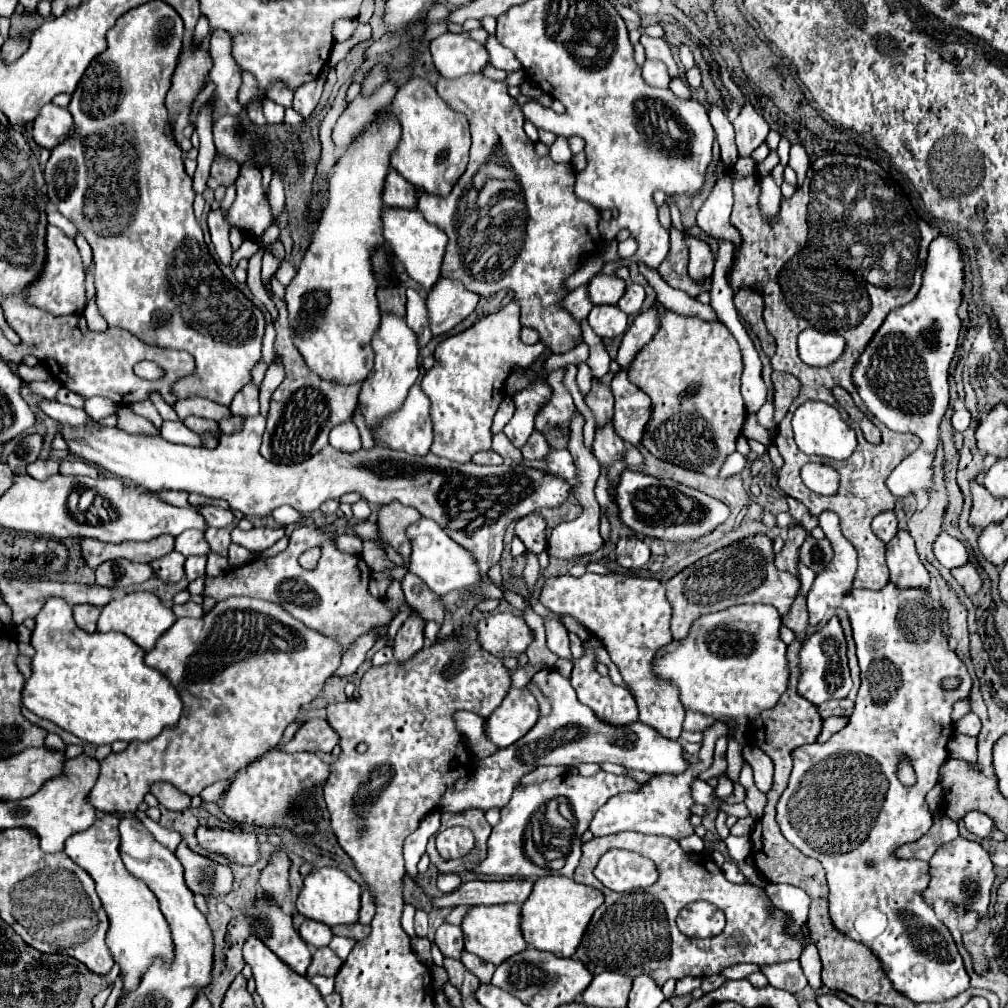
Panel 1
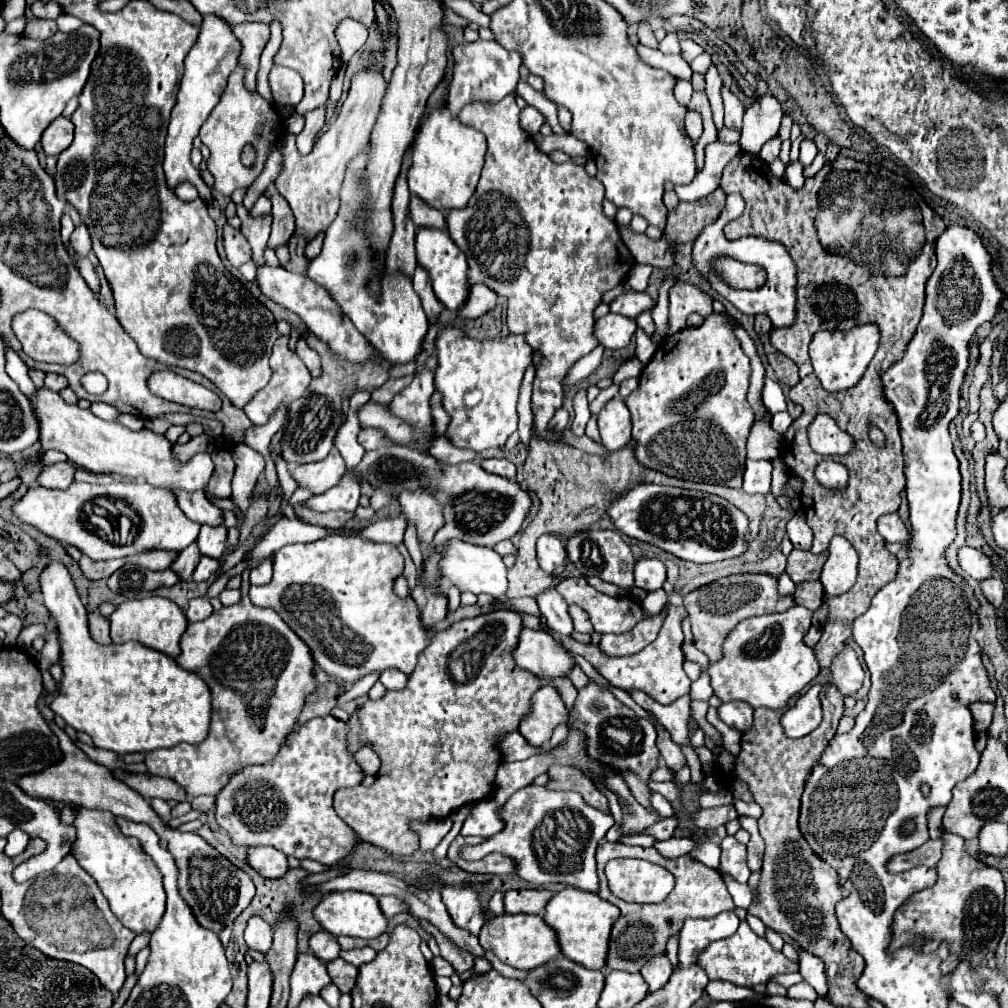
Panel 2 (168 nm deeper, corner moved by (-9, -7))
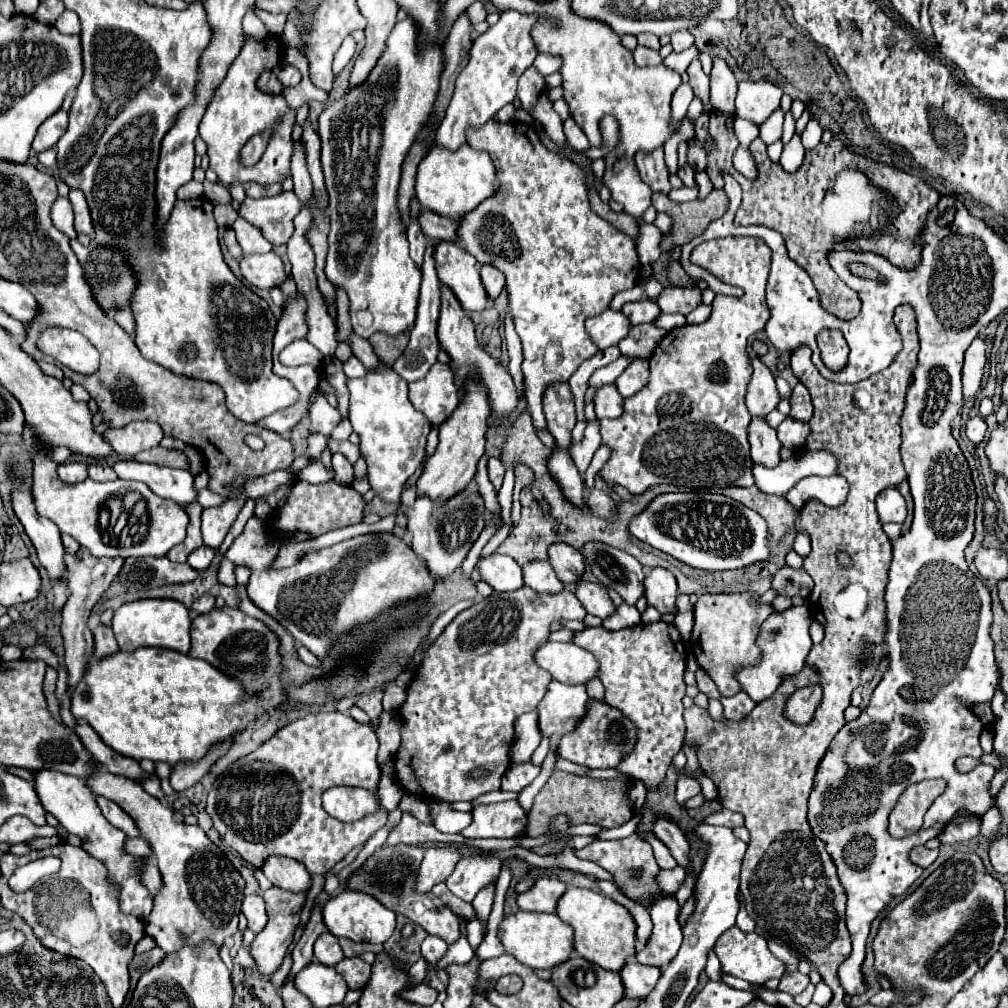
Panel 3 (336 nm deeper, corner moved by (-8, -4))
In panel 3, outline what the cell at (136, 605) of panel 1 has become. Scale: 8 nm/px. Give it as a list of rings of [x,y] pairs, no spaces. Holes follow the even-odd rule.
[[[147,598],[147,600],[127,602],[115,610],[111,628],[113,628],[113,634],[119,642],[119,650],[135,650],[139,646],[155,646],[155,648],[169,648],[169,650],[177,650],[177,652],[187,654],[191,648],[189,608],[185,608],[177,600]]]

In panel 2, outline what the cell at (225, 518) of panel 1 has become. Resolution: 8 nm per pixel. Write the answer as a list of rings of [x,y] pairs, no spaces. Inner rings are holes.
[[[174,489],[176,503],[182,509],[182,513],[202,525],[222,525],[222,509],[214,507],[204,491],[184,491],[184,489]]]

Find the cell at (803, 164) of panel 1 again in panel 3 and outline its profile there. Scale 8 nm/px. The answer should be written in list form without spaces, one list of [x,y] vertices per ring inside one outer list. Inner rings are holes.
[[[809,120],[807,128],[801,134],[801,140],[803,140],[805,150],[811,150],[813,146],[817,146],[819,140],[821,140],[821,134],[823,134],[823,128],[817,124],[817,120]]]

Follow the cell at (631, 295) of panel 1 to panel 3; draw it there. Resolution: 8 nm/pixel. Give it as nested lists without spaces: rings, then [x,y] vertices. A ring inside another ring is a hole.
[[[639,324],[639,326],[631,326],[629,336],[619,344],[621,354],[625,356],[635,356],[635,358],[649,358],[651,352],[655,350],[657,342],[661,342],[661,338],[667,332],[663,328],[657,328],[653,324]]]

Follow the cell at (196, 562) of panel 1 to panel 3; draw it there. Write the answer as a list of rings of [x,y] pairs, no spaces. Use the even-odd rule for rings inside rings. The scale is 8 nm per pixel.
[[[201,546],[201,548],[197,548],[197,550],[189,556],[187,564],[189,564],[189,566],[193,566],[197,572],[203,572],[203,570],[207,570],[207,568],[209,568],[209,564],[211,564],[213,556],[215,556],[215,550],[213,550],[213,548]]]

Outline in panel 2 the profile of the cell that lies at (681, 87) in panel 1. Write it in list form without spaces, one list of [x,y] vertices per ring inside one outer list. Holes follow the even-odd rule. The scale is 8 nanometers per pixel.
[[[688,111],[688,115],[686,115],[686,131],[688,131],[692,143],[696,145],[700,135],[702,135],[702,117],[700,117],[700,113]]]

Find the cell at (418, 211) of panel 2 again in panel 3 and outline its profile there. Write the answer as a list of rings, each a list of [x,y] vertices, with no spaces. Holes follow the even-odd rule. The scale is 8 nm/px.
[[[421,210],[421,230],[425,230],[427,238],[437,240],[457,240],[457,224],[451,218],[441,218],[439,214],[433,214],[431,210]]]

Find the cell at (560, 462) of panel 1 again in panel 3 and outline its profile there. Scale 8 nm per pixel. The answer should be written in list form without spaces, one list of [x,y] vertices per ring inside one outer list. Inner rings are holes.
[[[667,492],[629,522],[629,532],[641,542],[701,570],[733,570],[769,558],[765,520],[751,508],[723,494]]]

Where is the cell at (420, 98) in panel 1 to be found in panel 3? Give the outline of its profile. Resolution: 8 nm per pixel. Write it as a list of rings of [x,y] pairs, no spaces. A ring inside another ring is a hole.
[[[467,142],[457,150],[445,150],[435,144],[417,168],[415,192],[421,206],[453,220],[459,220],[465,212],[477,208],[477,204],[495,194],[495,190],[497,178],[489,154],[485,154],[483,150],[473,150]]]

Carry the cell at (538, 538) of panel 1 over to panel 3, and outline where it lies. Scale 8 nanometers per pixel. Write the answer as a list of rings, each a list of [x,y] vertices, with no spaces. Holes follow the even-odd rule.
[[[557,542],[549,546],[549,564],[561,582],[577,582],[583,574],[583,556],[573,546]]]

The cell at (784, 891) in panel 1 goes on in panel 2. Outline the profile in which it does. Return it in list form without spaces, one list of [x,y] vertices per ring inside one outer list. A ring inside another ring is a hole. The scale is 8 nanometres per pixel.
[[[798,951],[798,955],[800,955],[800,973],[804,975],[806,983],[810,983],[816,989],[818,997],[824,997],[828,993],[828,983],[826,983],[822,961],[818,961],[818,957],[814,957],[810,953],[802,953],[802,951]]]

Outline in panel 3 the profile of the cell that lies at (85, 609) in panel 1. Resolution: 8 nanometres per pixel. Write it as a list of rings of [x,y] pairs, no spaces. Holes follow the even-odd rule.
[[[99,624],[95,630],[93,630],[93,638],[95,638],[95,658],[103,658],[107,654],[113,654],[117,652],[117,640],[111,632],[109,626],[105,624]]]

